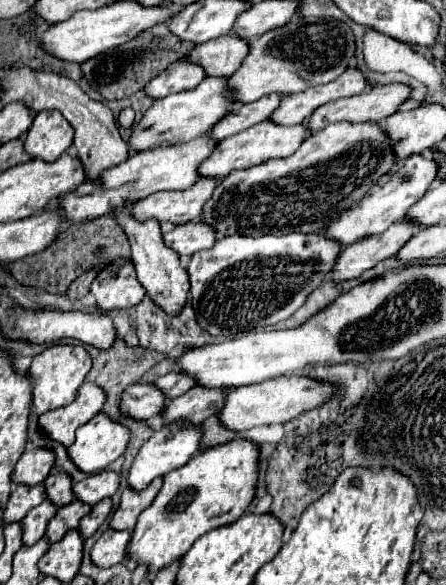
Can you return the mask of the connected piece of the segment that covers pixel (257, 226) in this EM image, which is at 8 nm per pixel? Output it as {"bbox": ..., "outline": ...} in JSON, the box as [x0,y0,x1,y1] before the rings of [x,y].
{"bbox":[203,122,393,236],"outline":[[[337,122],[325,126],[321,132],[311,134],[295,154],[287,158],[273,158],[263,164],[251,166],[247,170],[231,172],[221,184],[215,188],[211,200],[203,208],[203,220],[211,224],[221,236],[229,234],[287,234],[287,232],[325,232],[325,228],[337,220],[337,216],[351,206],[359,204],[369,188],[387,172],[391,172],[393,162],[393,146],[381,126],[375,122]]]}

